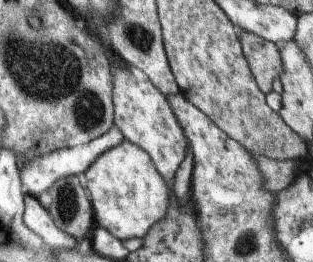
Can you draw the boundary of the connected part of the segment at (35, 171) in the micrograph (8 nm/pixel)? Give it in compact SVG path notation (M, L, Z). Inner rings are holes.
M111 125L111 129L107 133L103 133L103 135L97 137L97 139L93 139L93 141L89 141L89 143L85 143L85 145L55 149L55 151L47 153L47 155L33 157L29 163L23 163L23 166L19 169L19 181L21 182L23 193L31 194L36 198L37 193L47 191L51 187L51 183L55 183L55 179L83 173L101 153L107 151L107 149L111 149L111 147L115 147L115 145L119 145L123 140L121 131L115 125Z

